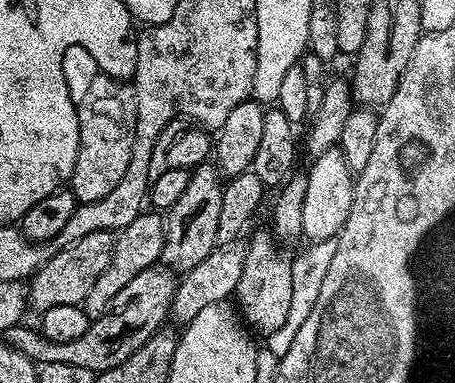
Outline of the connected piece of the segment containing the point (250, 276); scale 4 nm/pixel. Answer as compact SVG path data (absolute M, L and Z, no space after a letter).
M268 234L257 235L252 242L248 242L243 277L239 277L235 292L235 306L242 320L262 337L271 336L277 329L283 328L286 319L294 314L291 307L292 265L288 258L281 259L273 245L275 246L274 240Z

